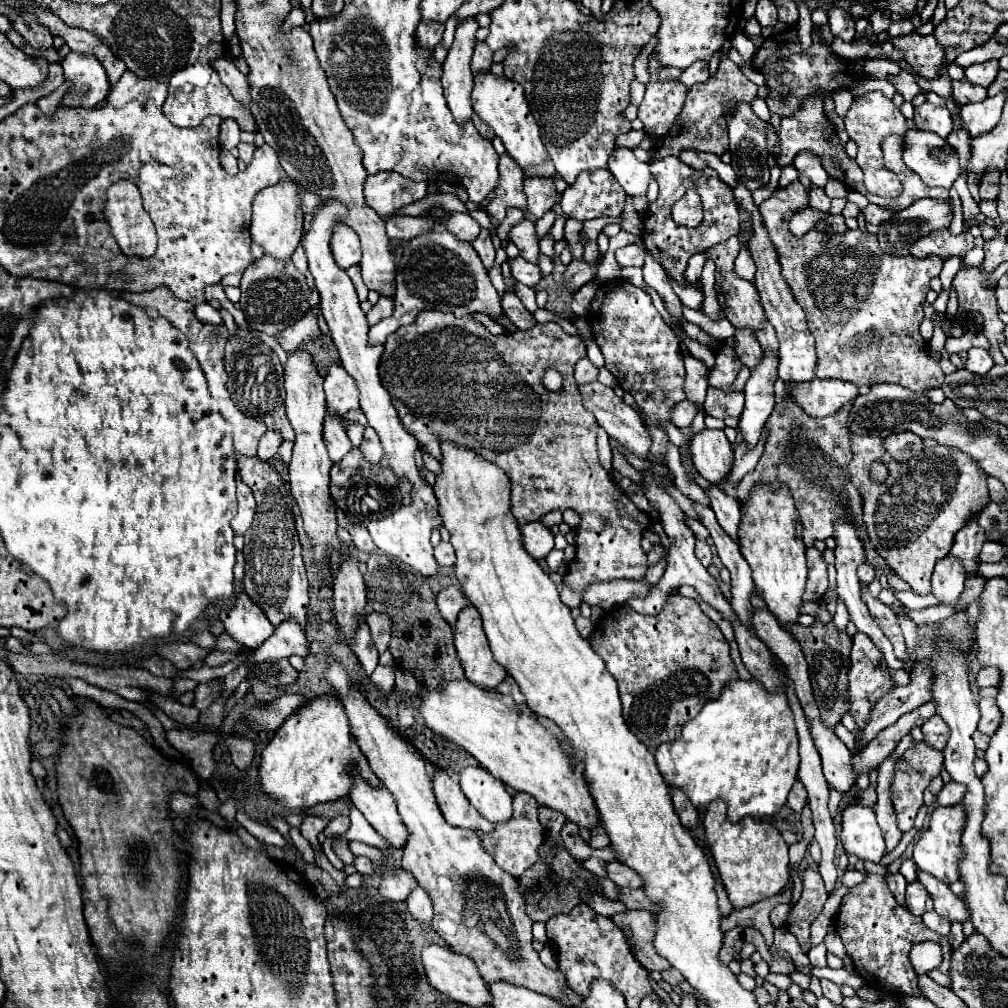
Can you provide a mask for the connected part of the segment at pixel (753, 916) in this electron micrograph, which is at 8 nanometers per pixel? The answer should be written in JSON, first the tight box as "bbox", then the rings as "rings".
{"bbox":[723,885,793,945],"rings":[[[793,885],[787,889],[787,891],[781,891],[773,897],[767,897],[759,903],[755,903],[753,907],[749,909],[733,909],[729,917],[723,917],[723,931],[729,931],[733,927],[753,927],[757,931],[763,933],[765,937],[766,945],[773,945],[773,931],[775,927],[771,925],[771,919],[769,919],[769,913],[775,905],[779,903],[791,903],[791,895],[793,895]]]}

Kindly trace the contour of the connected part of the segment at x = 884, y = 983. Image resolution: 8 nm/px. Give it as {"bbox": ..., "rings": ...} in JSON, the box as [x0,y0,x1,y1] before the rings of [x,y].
{"bbox":[834,875,951,995],"rings":[[[867,875],[863,883],[851,887],[851,891],[843,897],[834,926],[843,939],[847,955],[855,963],[855,971],[865,979],[867,987],[877,991],[889,991],[895,995],[921,995],[917,987],[917,973],[909,959],[913,945],[921,941],[935,941],[941,945],[943,963],[937,969],[931,969],[927,975],[939,985],[949,987],[951,945],[945,937],[925,927],[921,917],[909,913],[893,899],[893,893],[885,883],[885,875]]]}

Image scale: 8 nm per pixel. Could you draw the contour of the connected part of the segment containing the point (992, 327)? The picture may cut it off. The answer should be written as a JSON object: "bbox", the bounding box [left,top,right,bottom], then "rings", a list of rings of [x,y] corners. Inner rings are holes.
{"bbox":[953,265,1007,365],"rings":[[[963,265],[955,275],[953,289],[959,297],[959,307],[963,307],[967,313],[975,311],[981,315],[981,331],[991,343],[989,355],[997,365],[1003,365],[1007,359],[1003,357],[999,345],[1005,343],[1005,335],[1003,335],[1005,325],[997,315],[999,311],[995,301],[995,289],[987,283],[989,277],[991,275],[985,273],[981,267]]]}

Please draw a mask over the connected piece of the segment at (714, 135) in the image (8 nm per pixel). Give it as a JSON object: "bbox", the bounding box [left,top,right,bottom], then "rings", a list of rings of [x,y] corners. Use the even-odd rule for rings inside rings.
{"bbox":[649,59,757,161],"rings":[[[723,59],[719,63],[717,73],[709,81],[697,83],[687,91],[687,99],[677,117],[677,123],[661,139],[661,143],[649,151],[649,161],[663,159],[667,155],[679,157],[683,149],[695,149],[695,151],[703,151],[703,153],[723,155],[729,149],[727,147],[727,115],[731,115],[737,109],[737,105],[741,105],[741,103],[751,105],[755,99],[757,99],[757,85],[753,81],[749,81],[747,75],[731,59]],[[671,139],[675,139],[679,143],[669,145],[667,141],[671,141]]]}

